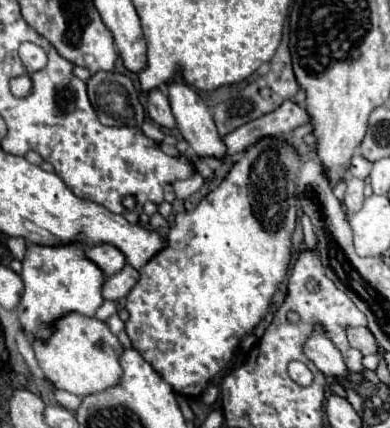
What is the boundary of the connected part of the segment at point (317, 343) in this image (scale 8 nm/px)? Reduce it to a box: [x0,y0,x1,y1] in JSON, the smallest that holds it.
[303,329,349,381]

